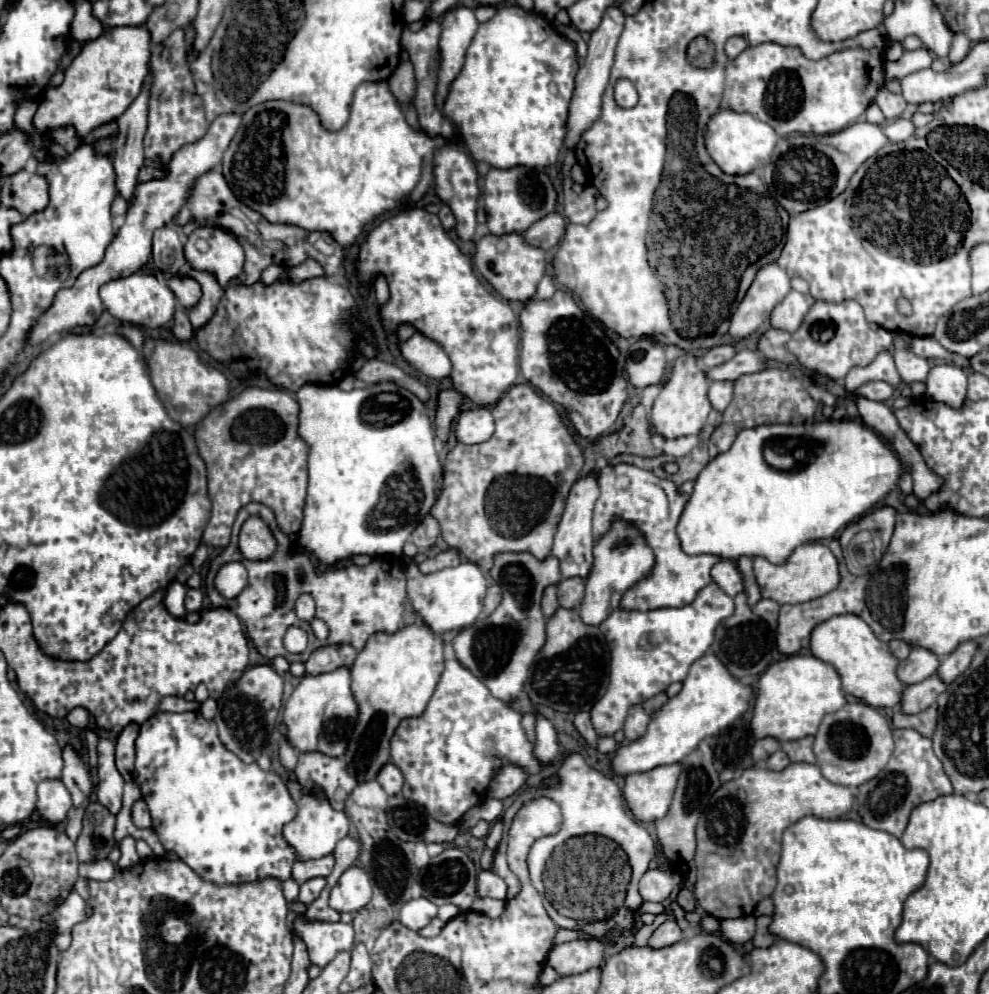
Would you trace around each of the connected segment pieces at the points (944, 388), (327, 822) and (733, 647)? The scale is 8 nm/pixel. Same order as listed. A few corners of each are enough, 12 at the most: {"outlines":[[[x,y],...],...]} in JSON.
{"outlines":[[[940,364],[928,372],[926,394],[962,408],[968,376]],[[298,782],[298,816],[284,828],[300,860],[332,854],[350,830],[346,814]],[[748,606],[716,628],[712,654],[734,678],[760,676],[772,662],[774,632]]]}

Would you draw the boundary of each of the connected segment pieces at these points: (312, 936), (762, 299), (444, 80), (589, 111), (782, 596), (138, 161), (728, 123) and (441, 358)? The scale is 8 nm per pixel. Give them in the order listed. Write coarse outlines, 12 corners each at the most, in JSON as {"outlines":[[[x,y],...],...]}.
{"outlines":[[[298,916],[310,962],[324,968],[354,946],[354,928],[344,922],[308,922]],[[778,264],[760,268],[730,318],[744,340],[770,320],[790,278]],[[470,8],[442,16],[434,96],[442,110],[478,30]],[[608,6],[588,42],[570,102],[566,146],[600,116],[600,100],[624,28]],[[798,546],[784,564],[754,558],[762,596],[820,598],[840,582],[828,546]],[[150,76],[116,118],[116,190],[132,200],[144,164]],[[718,110],[704,132],[726,174],[770,160],[778,136],[748,112]],[[416,332],[400,352],[428,378],[450,376],[452,364],[434,340]]]}

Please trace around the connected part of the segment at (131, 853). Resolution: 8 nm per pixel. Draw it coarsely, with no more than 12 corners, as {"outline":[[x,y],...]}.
{"outline":[[132,836],[120,843],[120,869],[130,868],[140,862]]}

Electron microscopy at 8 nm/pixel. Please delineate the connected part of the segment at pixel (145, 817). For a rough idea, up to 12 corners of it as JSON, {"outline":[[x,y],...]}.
{"outline":[[144,800],[132,806],[132,822],[136,828],[150,828]]}

